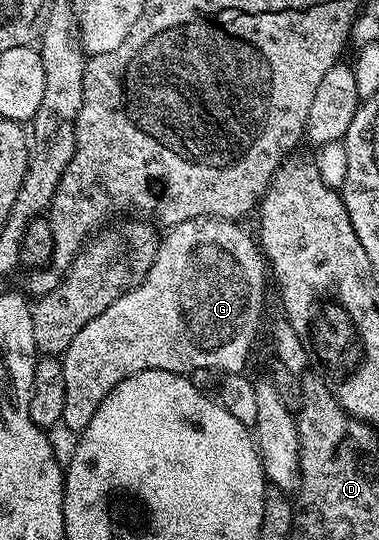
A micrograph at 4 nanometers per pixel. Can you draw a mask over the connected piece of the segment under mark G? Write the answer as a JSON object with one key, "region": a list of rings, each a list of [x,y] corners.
{"region":[[[198,217],[189,219],[185,223],[177,223],[166,230],[165,236],[160,243],[157,251],[156,262],[149,269],[143,282],[132,286],[127,293],[123,293],[111,306],[106,307],[101,315],[85,324],[81,331],[74,335],[72,342],[61,355],[63,363],[63,378],[65,379],[65,407],[61,420],[69,427],[73,427],[75,433],[82,433],[85,427],[89,427],[89,419],[93,419],[93,411],[101,407],[105,395],[121,379],[129,379],[129,375],[137,375],[141,371],[169,371],[170,373],[181,373],[192,375],[199,369],[216,371],[220,369],[220,374],[240,373],[247,368],[247,355],[251,351],[251,343],[255,339],[255,331],[259,327],[259,316],[263,313],[263,273],[265,277],[265,258],[257,244],[256,238],[251,237],[242,229],[242,224],[236,223],[231,219],[221,217]]]}

